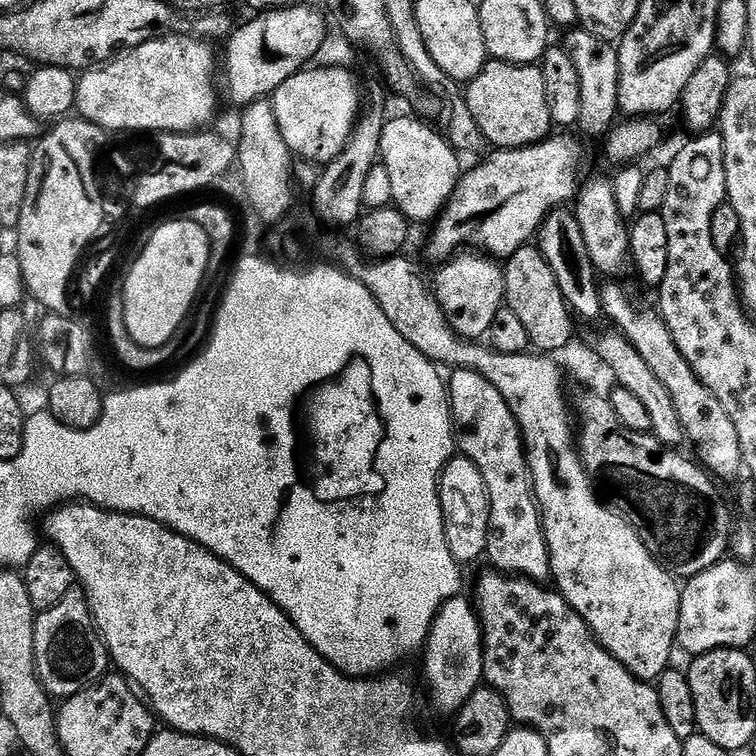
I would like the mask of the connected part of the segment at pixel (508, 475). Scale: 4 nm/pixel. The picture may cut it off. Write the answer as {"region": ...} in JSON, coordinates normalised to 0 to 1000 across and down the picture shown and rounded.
{"region":[[[615,487],[599,491],[591,504],[593,528],[598,537],[598,554],[604,567],[603,586],[611,603],[627,611],[643,638],[646,663],[648,664],[648,704],[653,710],[646,716],[643,741],[649,750],[668,759],[690,762],[694,767],[725,770],[730,767],[730,734],[725,731],[725,714],[720,709],[720,684],[714,680],[714,667],[704,644],[704,623],[698,619],[698,599],[693,595],[693,578],[688,561],[680,553],[669,526],[638,495]]]}

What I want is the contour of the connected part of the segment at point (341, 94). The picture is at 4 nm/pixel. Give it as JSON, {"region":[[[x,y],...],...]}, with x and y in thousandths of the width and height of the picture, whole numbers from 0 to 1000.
{"region":[[[413,87],[389,97],[360,123],[357,136],[368,156],[368,172],[388,208],[433,220],[455,201],[479,148],[476,116],[466,98],[458,90]]]}

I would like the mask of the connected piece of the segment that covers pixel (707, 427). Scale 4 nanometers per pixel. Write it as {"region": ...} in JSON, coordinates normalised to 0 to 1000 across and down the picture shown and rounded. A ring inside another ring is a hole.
{"region":[[[800,372],[795,377],[794,394],[798,402],[800,422],[812,427],[824,439],[851,476],[865,491],[892,530],[897,544],[898,557],[902,558],[909,583],[921,593],[919,602],[925,612],[937,620],[948,634],[960,635],[972,630],[983,620],[980,585],[971,558],[960,546],[959,538],[937,512],[922,500],[921,492],[906,476],[906,471],[896,460],[890,444],[885,439],[884,426],[872,411],[852,409],[849,401],[836,394],[825,377]]]}

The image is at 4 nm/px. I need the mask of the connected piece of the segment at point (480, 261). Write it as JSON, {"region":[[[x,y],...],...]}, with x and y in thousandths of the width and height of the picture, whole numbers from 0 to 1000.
{"region":[[[604,336],[583,354],[587,356],[578,362],[577,376],[574,370],[574,390],[577,398],[582,401],[582,409],[590,415],[593,430],[616,450],[630,452],[636,447],[644,446],[653,421],[669,402],[667,396],[665,353],[655,343],[647,341],[640,336]]]}

